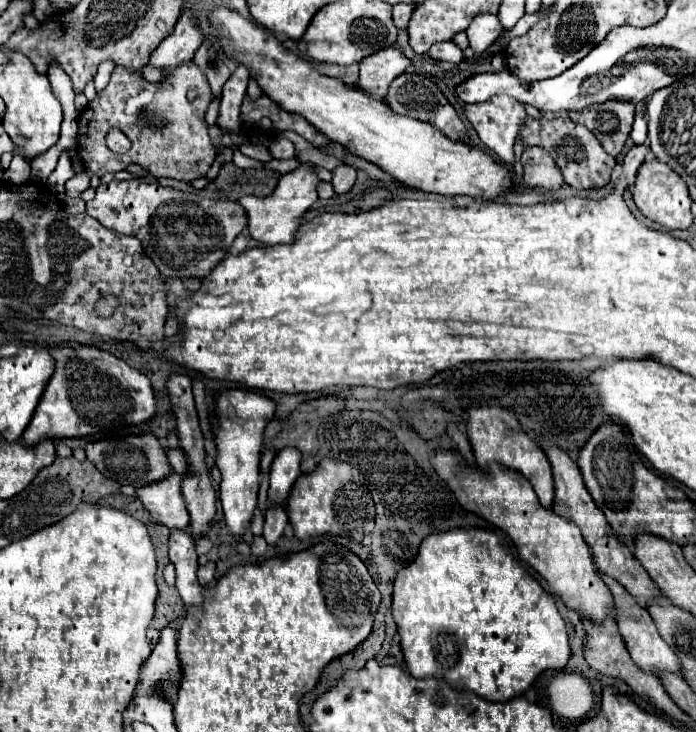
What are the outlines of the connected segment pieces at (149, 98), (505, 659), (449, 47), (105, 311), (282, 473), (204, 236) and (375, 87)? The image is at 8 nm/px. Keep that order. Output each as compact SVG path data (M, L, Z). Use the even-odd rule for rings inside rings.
M188 62L172 72L166 70L164 80L156 84L142 78L142 98L140 74L116 66L108 86L80 112L78 154L84 160L86 172L102 178L104 174L126 170L130 164L140 164L154 176L176 178L182 182L192 182L206 176L216 158L216 150L204 122L210 100L212 92L206 74L194 62ZM110 128L120 128L130 138L130 152L114 154L106 148L104 138Z
M452 528L426 536L416 560L394 578L392 616L414 678L432 676L450 686L460 682L490 702L508 702L524 694L538 674L548 668L564 668L570 658L566 624L554 598L500 546L498 534L484 528Z
M440 42L440 44L434 44L428 52L430 58L434 60L444 60L444 62L452 62L452 64L458 64L462 62L462 50L454 44L454 42Z
M108 296L108 298L100 300L96 308L98 308L98 314L100 314L102 318L108 318L108 316L116 310L116 306L118 306L118 300L116 300L114 296Z
M284 448L272 462L270 470L270 502L284 504L290 494L292 482L300 476L300 452L298 448Z
M140 178L100 184L96 198L86 204L86 214L108 230L136 236L160 274L166 280L182 278L190 292L200 288L200 280L224 260L234 236L248 226L246 210L238 202L218 200L216 204L190 192L164 188L156 182L148 184Z
M394 46L378 50L378 54L370 54L360 62L360 88L370 96L384 98L390 82L406 72L408 66L410 60Z

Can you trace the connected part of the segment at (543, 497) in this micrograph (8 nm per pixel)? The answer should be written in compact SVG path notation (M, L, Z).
M488 404L468 408L466 430L468 430L468 438L470 438L470 444L472 444L472 450L474 450L474 456L476 456L476 462L480 468L482 466L486 468L490 462L500 462L506 468L522 472L530 480L534 492L538 494L540 504L544 508L552 506L554 480L552 480L550 462L548 462L546 454L542 452L542 448L534 440L530 440L528 434L520 428L518 418L510 410L506 410L502 406L488 406Z

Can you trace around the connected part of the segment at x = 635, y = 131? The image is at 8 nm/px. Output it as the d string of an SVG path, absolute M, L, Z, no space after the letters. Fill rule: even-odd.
M636 116L634 120L634 128L630 132L630 138L634 140L634 144L644 144L646 142L646 134L648 134L648 126L646 126L646 120L644 116Z

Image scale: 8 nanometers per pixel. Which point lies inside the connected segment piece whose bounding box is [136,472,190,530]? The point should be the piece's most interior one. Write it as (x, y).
(164, 502)

